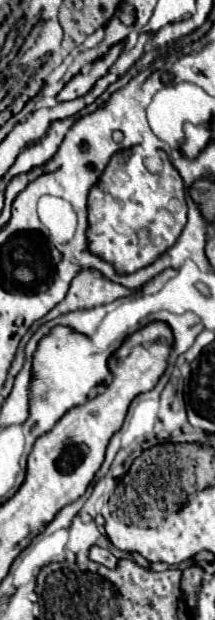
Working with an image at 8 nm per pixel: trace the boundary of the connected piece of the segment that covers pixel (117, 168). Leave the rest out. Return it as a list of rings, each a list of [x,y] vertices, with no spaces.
[[[136,148],[120,150],[116,152],[104,172],[100,174],[98,182],[90,188],[88,192],[88,250],[102,258],[104,262],[112,264],[118,274],[134,274],[152,262],[156,262],[162,254],[166,254],[178,236],[182,234],[186,226],[186,216],[188,216],[188,206],[186,206],[186,190],[182,176],[178,170],[170,164],[166,152],[158,150],[158,156],[164,162],[162,172],[152,174],[144,166],[144,156]]]

